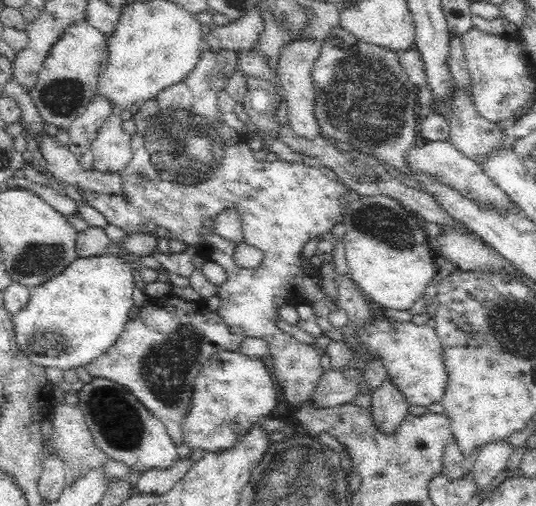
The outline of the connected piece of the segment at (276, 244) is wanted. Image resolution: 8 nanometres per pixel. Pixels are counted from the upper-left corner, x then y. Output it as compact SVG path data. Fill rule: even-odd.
M209 48L207 52L202 52L200 62L186 79L180 81L178 84L169 86L169 88L165 88L162 92L159 92L159 95L156 98L141 102L139 104L141 106L139 106L139 110L137 110L137 114L133 114L131 121L135 124L136 132L131 135L132 159L129 161L129 164L119 172L123 179L123 182L121 182L123 193L121 195L105 195L92 192L91 190L86 190L85 187L77 187L77 192L83 196L84 202L87 203L89 207L97 209L101 214L103 214L103 216L105 216L107 222L125 230L128 235L137 233L153 234L157 227L162 227L169 232L167 236L169 239L179 239L188 245L193 245L197 249L197 254L199 256L206 260L217 262L217 264L221 265L225 271L227 271L227 280L225 280L222 285L218 286L217 295L220 303L216 311L218 312L220 319L226 324L227 330L231 335L245 337L245 339L255 338L263 341L263 343L267 343L268 354L273 358L273 378L275 378L275 384L277 384L276 386L278 389L279 399L283 401L285 400L285 402L287 402L287 404L291 404L291 406L302 406L307 401L311 401L311 398L315 396L315 388L317 388L317 384L323 373L321 371L321 366L319 365L319 362L321 362L321 356L319 355L320 352L317 352L313 346L303 344L303 342L295 340L291 334L283 332L283 330L279 328L280 316L277 311L277 298L284 298L286 303L294 303L295 305L298 305L301 302L307 302L307 304L313 307L313 311L315 311L315 315L317 315L317 323L319 323L319 327L321 327L321 334L325 334L330 341L337 341L341 338L341 331L343 331L343 336L345 336L345 340L349 342L349 345L351 344L351 346L353 346L353 344L355 344L355 338L351 336L352 330L350 329L350 326L348 326L348 323L342 328L337 328L329 321L328 315L333 312L333 310L338 309L337 301L331 301L331 299L323 293L323 288L321 287L323 279L321 277L319 267L315 267L308 258L301 255L303 246L305 246L306 242L309 242L312 238L322 235L325 232L329 232L336 223L343 222L343 210L340 197L348 194L350 189L346 188L346 186L340 181L338 175L327 167L317 169L303 165L301 162L289 163L281 159L277 159L275 162L256 160L255 157L253 157L251 147L248 145L249 137L236 132L233 128L230 128L228 125L221 122L219 94L226 91L226 85L231 79L231 76L233 76L236 71L240 71L241 60L242 52L239 51L221 49L217 52L212 52ZM225 211L235 211L238 214L243 233L242 241L245 242L245 244L249 244L249 246L259 248L259 250L263 252L264 257L262 262L254 269L241 268L235 264L233 261L233 254L235 254L236 243L221 238L215 232L215 218L217 218L219 214L223 214Z

